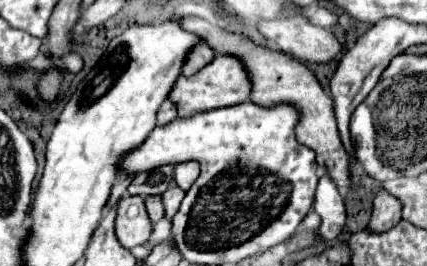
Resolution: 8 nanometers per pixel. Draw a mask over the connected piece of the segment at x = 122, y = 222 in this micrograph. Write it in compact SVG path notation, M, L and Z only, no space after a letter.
M125 196L119 202L115 232L119 242L129 250L149 240L153 228L141 196Z

